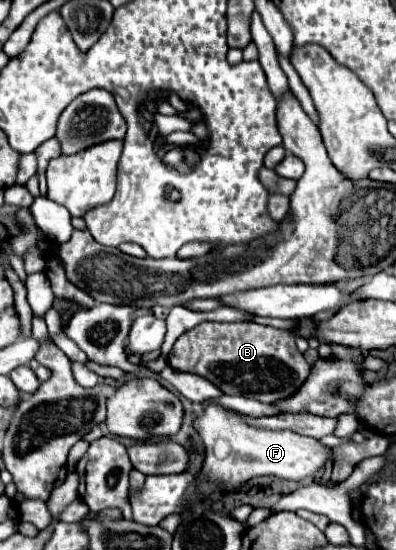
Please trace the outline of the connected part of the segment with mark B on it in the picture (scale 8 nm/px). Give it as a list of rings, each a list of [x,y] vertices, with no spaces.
[[[204,321],[180,335],[166,359],[172,369],[200,375],[226,395],[244,395],[260,403],[286,399],[286,395],[292,395],[310,373],[310,365],[298,351],[290,331],[254,321]]]

